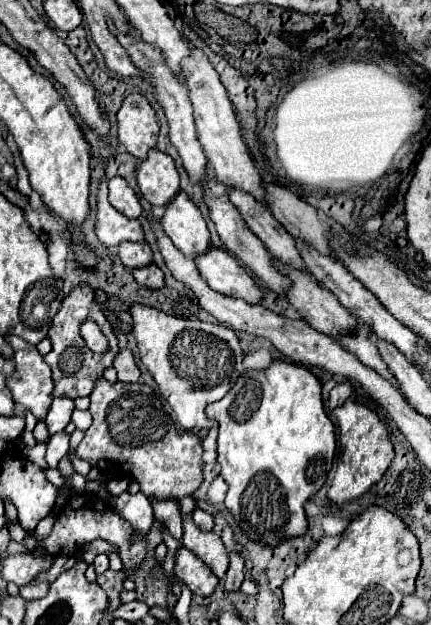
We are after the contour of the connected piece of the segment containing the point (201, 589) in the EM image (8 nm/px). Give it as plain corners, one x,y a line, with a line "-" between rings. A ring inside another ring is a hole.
186,548
178,550
176,554
176,578
198,596
210,596
218,586
218,578
212,574
212,570
208,570
208,566

